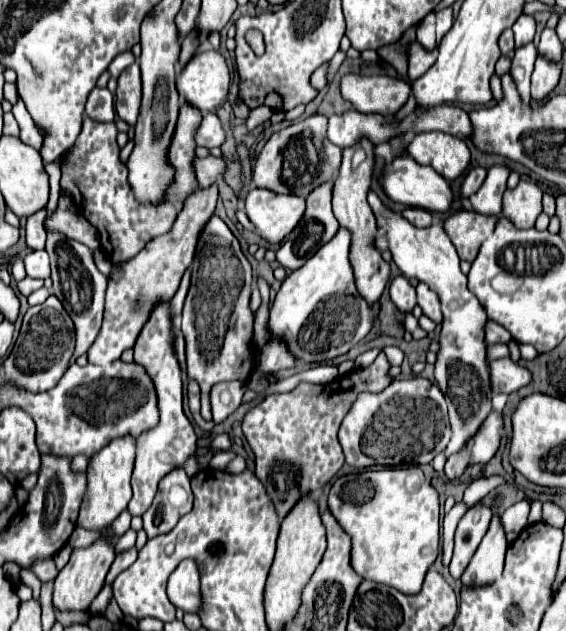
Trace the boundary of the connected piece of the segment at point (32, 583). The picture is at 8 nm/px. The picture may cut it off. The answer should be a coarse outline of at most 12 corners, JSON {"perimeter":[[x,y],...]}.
{"perimeter":[[21,568],[20,580],[39,600],[41,581],[27,568]]}

